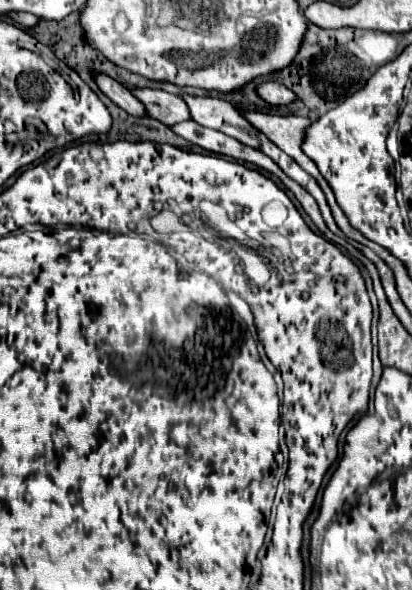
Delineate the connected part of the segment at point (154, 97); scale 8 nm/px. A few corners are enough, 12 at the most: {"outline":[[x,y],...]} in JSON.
{"outline":[[131,90],[163,124],[191,118],[187,104],[163,90]]}

